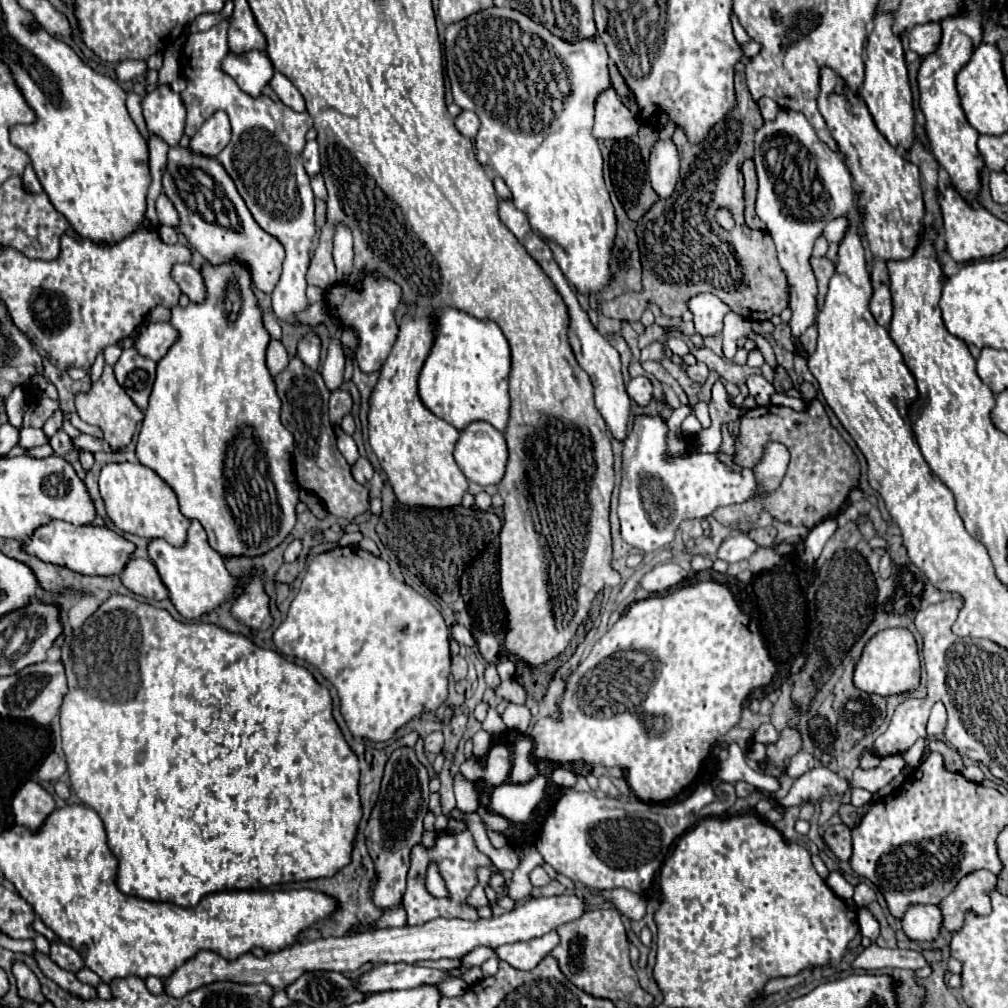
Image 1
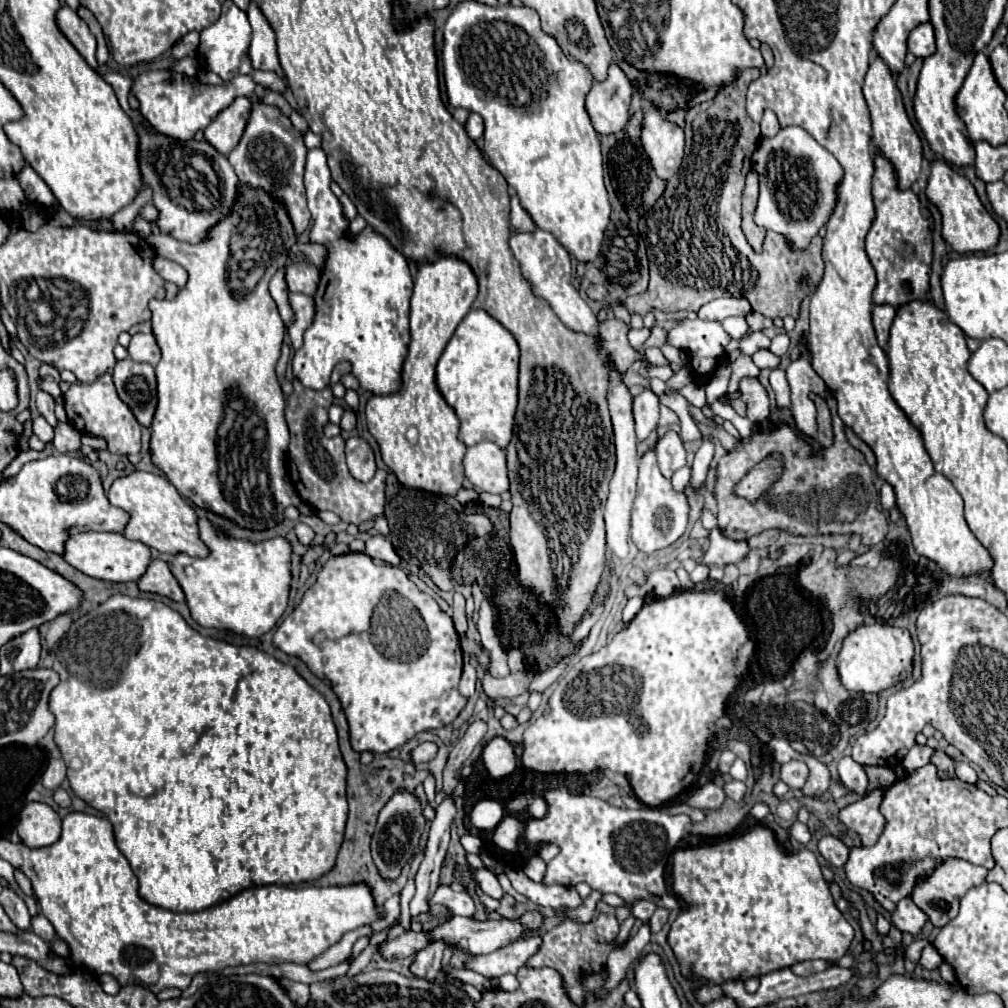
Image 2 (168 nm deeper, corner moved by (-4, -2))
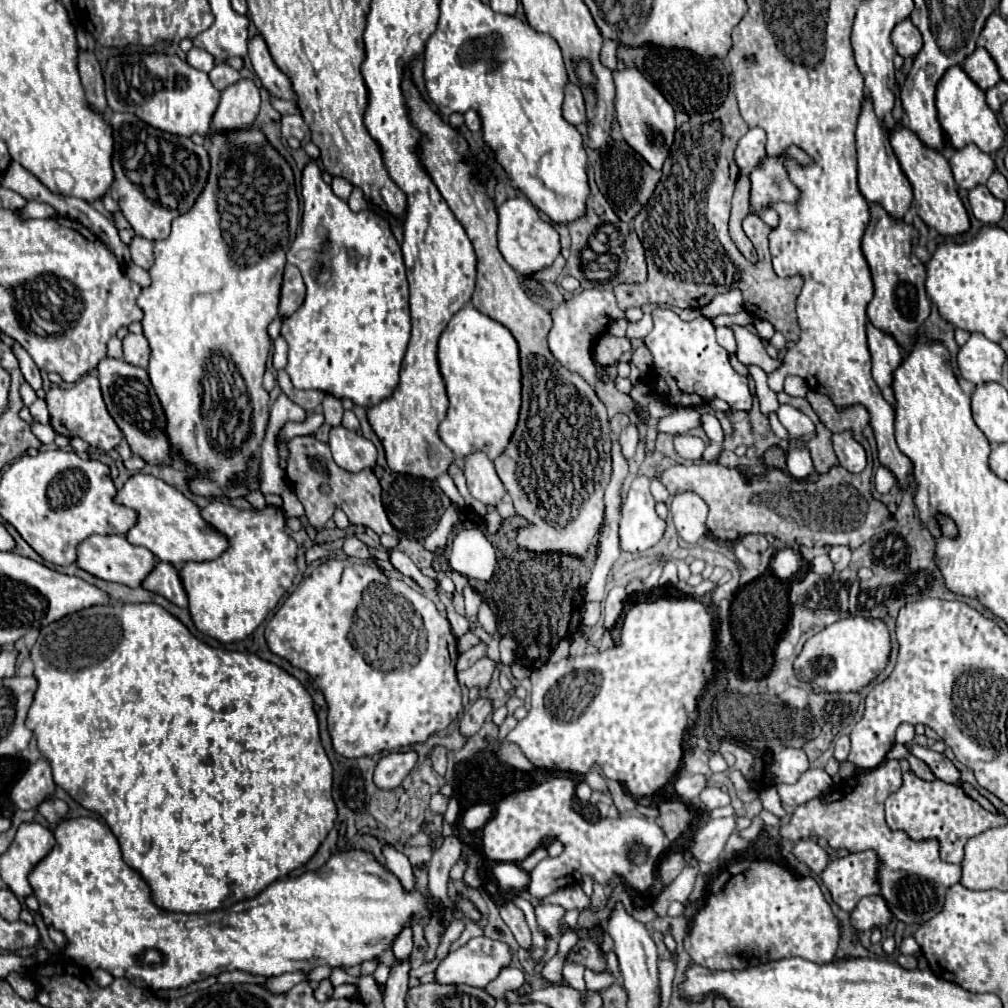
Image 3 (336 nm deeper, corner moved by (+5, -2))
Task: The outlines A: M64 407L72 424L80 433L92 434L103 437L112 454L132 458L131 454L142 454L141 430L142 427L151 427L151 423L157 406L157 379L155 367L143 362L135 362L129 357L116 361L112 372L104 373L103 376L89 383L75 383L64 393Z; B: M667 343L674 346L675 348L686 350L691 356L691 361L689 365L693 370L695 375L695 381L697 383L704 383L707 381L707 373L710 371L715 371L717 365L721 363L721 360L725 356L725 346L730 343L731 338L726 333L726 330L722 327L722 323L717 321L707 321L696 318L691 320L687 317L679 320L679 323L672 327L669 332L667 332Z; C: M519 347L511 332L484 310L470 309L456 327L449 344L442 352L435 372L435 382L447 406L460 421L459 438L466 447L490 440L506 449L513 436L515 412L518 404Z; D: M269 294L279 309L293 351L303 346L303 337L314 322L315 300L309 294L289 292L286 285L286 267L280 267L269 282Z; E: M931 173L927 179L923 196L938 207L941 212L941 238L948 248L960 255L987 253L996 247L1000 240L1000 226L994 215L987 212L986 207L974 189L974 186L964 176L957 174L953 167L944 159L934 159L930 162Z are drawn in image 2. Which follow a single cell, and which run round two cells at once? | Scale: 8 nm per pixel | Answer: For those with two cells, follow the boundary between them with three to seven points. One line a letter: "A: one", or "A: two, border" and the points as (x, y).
A: two, border (112, 372), (112, 381), (117, 395), (143, 426)
B: one
C: one
D: two, border (289, 292), (286, 295), (286, 300), (290, 309), (291, 320), (286, 327)
E: one

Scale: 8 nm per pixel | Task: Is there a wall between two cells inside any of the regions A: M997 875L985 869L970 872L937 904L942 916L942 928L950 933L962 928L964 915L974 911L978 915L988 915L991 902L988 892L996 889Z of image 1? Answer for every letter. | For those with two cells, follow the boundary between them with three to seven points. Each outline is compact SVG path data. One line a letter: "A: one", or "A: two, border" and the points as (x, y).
A: one

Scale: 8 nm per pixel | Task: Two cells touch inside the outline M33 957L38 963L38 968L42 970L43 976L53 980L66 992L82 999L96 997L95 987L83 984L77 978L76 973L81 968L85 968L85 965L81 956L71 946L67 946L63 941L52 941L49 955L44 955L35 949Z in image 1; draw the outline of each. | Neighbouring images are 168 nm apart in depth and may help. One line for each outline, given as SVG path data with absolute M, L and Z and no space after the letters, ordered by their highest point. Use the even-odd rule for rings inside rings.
M52 941L49 950L50 960L58 964L60 968L77 973L81 968L85 968L84 961L78 952L71 946L67 946L63 941Z
M35 949L33 957L38 963L38 968L42 970L43 976L47 976L49 980L53 980L55 984L58 984L58 986L62 987L66 992L70 992L70 994L79 996L79 998L82 999L96 997L95 987L80 982L75 973L60 968L58 964L50 960L49 955L44 955Z

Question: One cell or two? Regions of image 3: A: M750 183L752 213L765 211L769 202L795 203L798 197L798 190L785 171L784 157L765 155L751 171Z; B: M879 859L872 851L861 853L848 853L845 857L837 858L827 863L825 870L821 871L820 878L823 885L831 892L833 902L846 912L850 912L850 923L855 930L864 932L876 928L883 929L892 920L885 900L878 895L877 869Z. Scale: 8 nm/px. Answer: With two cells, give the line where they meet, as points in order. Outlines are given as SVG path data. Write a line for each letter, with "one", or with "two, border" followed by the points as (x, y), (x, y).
A: one
B: two, border (877, 895), (870, 894), (861, 897), (849, 911)

